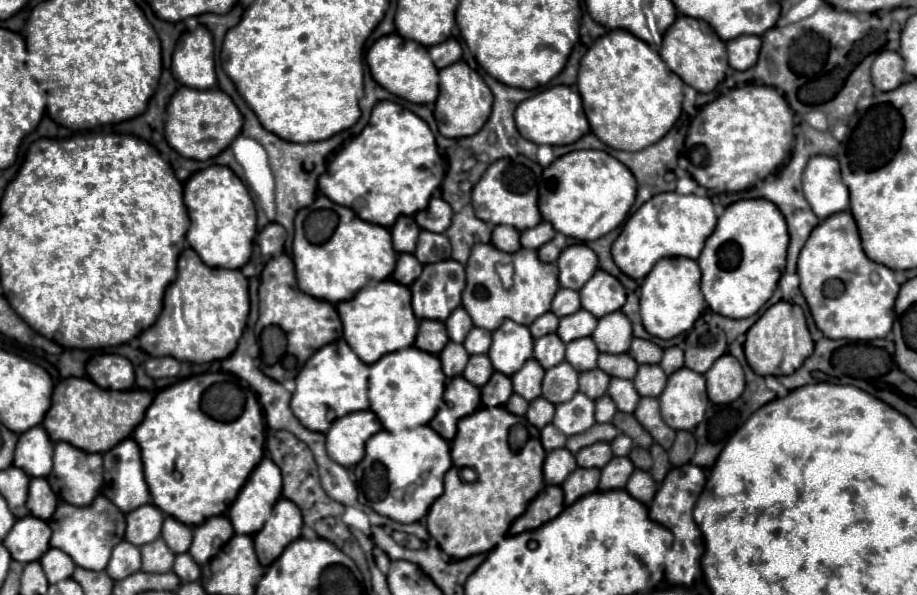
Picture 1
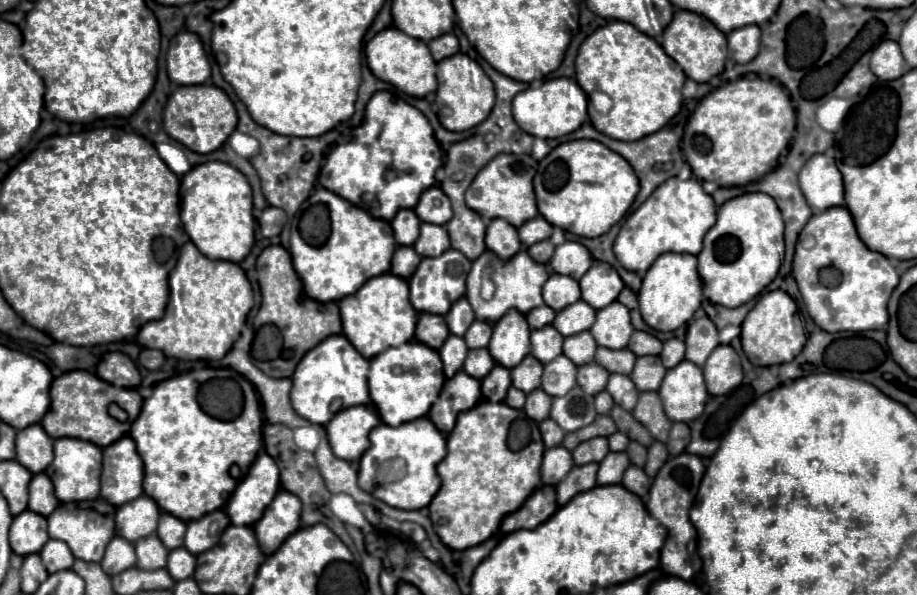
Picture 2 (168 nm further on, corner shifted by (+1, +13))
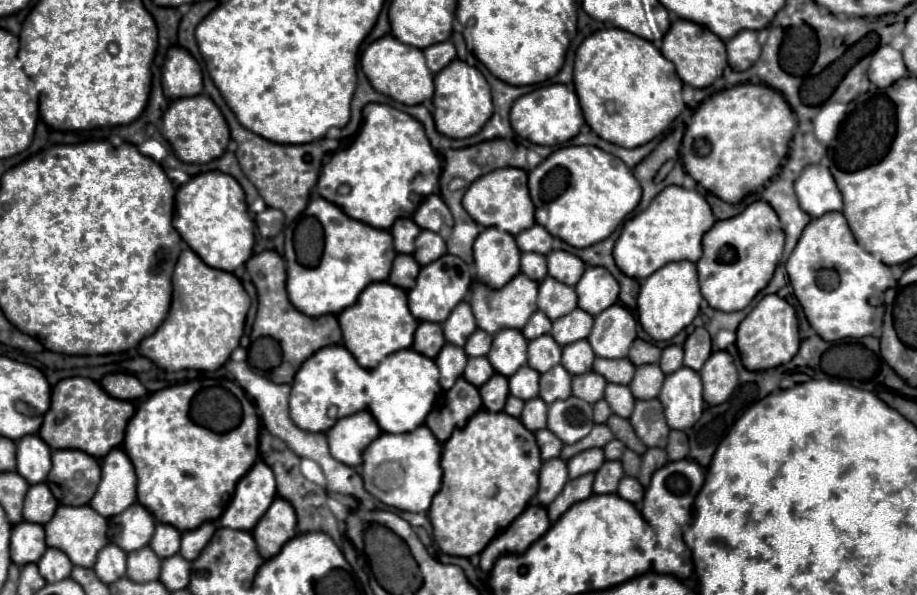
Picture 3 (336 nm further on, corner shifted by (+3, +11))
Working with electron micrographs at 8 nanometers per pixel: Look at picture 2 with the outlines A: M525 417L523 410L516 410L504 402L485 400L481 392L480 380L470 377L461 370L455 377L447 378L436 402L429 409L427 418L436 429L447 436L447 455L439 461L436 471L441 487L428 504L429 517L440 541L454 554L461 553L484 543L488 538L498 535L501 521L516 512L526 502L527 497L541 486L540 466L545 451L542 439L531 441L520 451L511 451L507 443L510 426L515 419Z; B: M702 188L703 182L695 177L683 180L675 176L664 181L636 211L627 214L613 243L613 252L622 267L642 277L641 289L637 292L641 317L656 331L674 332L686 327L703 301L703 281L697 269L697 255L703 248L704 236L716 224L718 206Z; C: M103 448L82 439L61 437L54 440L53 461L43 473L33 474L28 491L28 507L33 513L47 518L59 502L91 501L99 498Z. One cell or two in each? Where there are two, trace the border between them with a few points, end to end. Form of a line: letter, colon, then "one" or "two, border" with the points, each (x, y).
A: two, border (483, 399), (471, 408), (462, 411), (456, 417), (452, 430), (446, 435)
B: two, border (696, 256), (689, 252), (663, 252), (653, 261), (642, 277)
C: two, border (45, 471), (54, 485), (54, 493), (59, 501)

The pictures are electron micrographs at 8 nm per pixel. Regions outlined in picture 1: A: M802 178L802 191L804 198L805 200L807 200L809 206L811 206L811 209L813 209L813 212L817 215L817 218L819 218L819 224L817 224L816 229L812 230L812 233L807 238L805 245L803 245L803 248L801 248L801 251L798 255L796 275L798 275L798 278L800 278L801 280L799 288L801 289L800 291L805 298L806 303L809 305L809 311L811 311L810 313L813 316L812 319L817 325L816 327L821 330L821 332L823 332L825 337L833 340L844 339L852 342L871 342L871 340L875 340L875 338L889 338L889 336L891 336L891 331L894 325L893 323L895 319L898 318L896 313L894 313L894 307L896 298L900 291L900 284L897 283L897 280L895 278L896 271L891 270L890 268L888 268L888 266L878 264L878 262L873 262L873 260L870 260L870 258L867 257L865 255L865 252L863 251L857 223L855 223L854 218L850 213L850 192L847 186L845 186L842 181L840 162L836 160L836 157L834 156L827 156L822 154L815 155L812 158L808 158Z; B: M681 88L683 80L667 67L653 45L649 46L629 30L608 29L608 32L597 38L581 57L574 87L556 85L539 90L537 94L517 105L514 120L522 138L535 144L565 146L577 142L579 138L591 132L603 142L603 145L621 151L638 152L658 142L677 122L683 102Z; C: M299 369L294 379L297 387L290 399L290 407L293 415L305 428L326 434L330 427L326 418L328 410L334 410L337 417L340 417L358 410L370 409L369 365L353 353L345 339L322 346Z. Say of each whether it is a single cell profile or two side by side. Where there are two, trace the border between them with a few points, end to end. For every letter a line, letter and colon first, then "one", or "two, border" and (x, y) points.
A: two, border (849, 211), (837, 211), (819, 221)
B: two, border (575, 86), (580, 96), (581, 105), (590, 131)
C: one

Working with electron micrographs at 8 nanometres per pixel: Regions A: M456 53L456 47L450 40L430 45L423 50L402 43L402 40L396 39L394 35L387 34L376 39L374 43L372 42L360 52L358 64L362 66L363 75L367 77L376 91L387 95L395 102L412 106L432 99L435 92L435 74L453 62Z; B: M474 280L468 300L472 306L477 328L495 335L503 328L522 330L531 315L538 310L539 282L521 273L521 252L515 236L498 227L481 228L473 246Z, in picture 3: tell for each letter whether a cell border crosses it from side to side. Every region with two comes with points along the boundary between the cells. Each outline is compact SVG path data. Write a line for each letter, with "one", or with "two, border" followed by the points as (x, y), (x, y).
A: two, border (423, 50), (422, 54), (425, 63), (434, 74)
B: two, border (520, 272), (497, 288), (474, 279)

